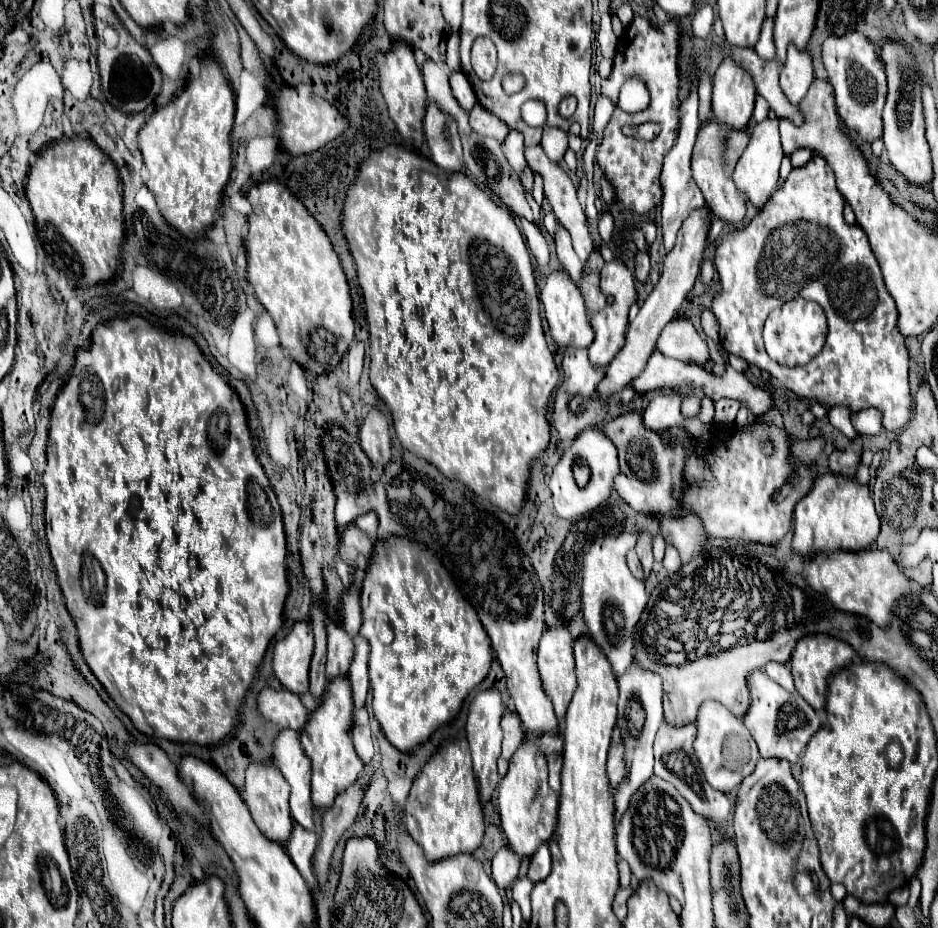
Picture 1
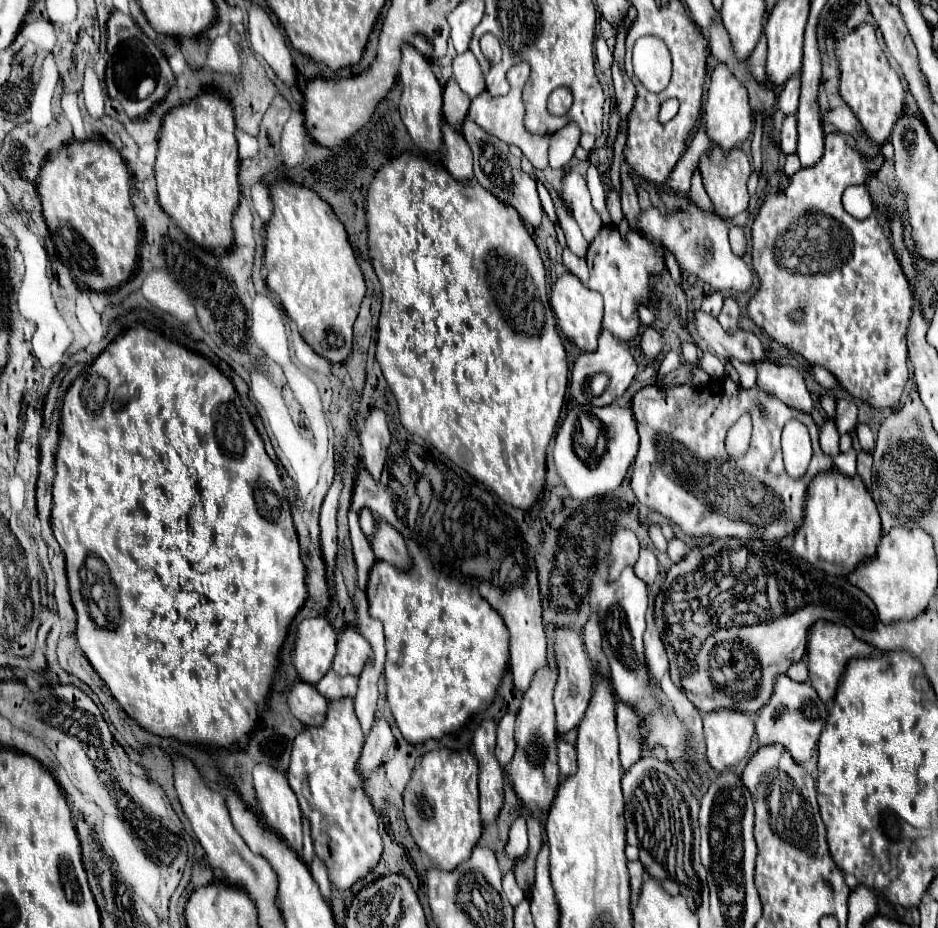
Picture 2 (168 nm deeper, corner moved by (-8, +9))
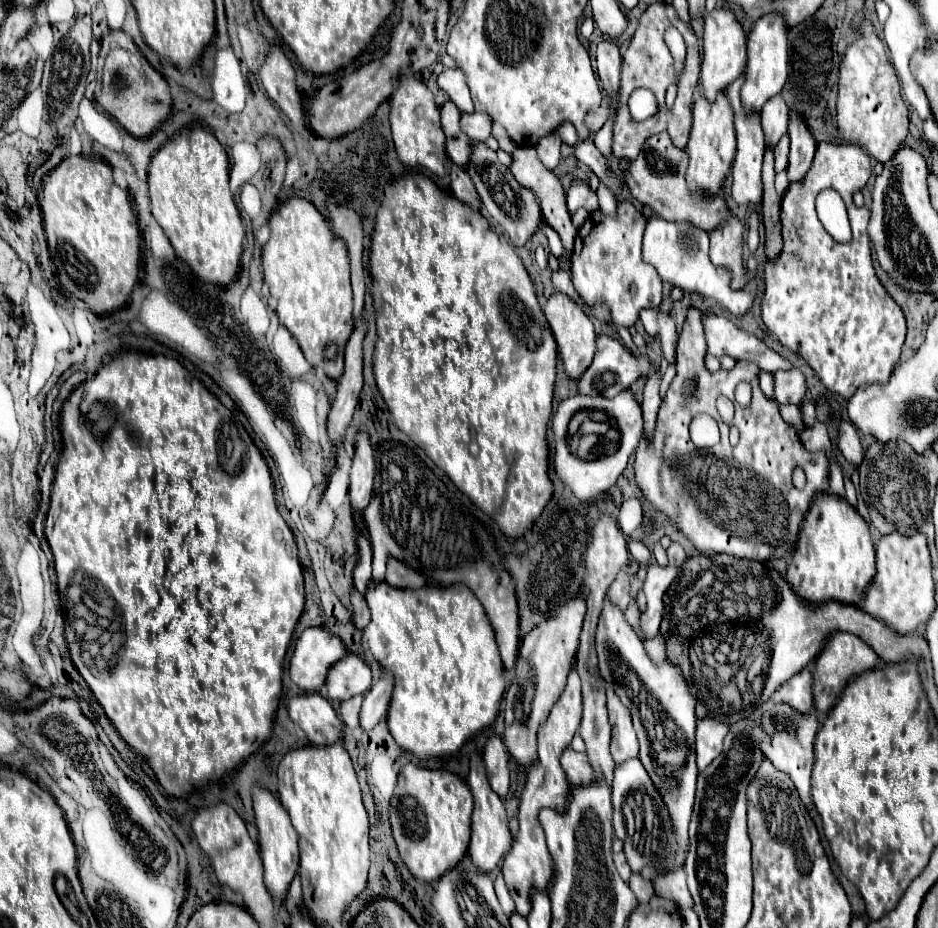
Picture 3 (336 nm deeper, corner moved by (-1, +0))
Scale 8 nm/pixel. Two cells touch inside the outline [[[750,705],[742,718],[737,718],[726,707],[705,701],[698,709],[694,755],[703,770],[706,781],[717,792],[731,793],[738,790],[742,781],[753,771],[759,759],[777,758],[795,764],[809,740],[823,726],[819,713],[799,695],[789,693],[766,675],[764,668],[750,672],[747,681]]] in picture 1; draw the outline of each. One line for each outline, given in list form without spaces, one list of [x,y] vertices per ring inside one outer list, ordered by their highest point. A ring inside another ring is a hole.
[[[764,668],[750,672],[747,685],[750,693],[750,705],[746,713],[743,714],[742,720],[745,728],[749,730],[753,740],[755,740],[761,757],[777,758],[789,761],[789,764],[795,764],[800,760],[800,756],[802,756],[806,745],[809,744],[811,737],[823,726],[822,717],[821,722],[819,722],[819,716],[821,715],[815,712],[813,707],[808,705],[799,693],[789,693],[773,681],[769,675],[766,675]]]
[[[705,701],[698,709],[695,725],[696,738],[692,746],[706,781],[717,792],[728,794],[738,790],[742,781],[753,773],[759,759],[762,759],[742,718],[735,717],[720,703]]]

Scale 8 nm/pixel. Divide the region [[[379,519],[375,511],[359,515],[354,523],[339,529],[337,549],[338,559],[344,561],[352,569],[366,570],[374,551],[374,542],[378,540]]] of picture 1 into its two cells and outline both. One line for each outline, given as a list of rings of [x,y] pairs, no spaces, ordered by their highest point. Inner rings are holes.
[[[372,510],[359,515],[359,517],[355,518],[354,524],[357,525],[357,528],[361,529],[363,534],[372,540],[373,543],[378,540],[379,519],[375,511]]]
[[[350,523],[339,529],[337,549],[339,560],[347,563],[352,569],[366,570],[372,558],[374,544],[357,525]]]

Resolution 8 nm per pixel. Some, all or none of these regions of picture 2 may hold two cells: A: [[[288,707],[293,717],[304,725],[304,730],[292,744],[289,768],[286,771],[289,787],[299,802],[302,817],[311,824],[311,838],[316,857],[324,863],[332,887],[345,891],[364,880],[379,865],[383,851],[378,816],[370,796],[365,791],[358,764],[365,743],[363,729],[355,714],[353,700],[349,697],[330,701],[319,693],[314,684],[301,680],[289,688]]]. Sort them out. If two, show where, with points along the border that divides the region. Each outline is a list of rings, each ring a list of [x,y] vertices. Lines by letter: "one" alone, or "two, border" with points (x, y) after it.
A: two, border (330, 701), (323, 721), (318, 726), (304, 727)

